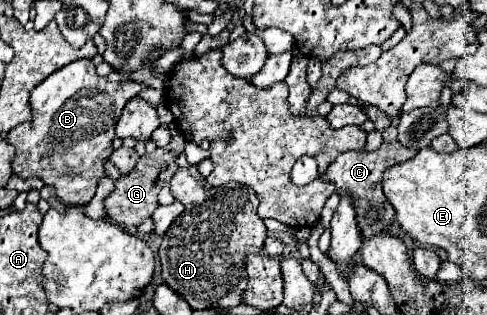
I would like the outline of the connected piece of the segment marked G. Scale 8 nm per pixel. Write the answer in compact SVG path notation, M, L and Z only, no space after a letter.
M174 122L169 126L172 134L172 140L168 146L164 148L156 148L154 152L146 152L144 156L138 158L134 170L130 174L120 174L120 178L114 182L114 190L102 200L104 202L104 210L106 210L106 218L112 220L112 224L118 224L122 228L130 228L130 226L138 226L142 224L146 218L152 216L152 212L158 206L158 192L162 188L164 182L168 182L174 174L174 170L178 168L176 164L176 156L184 150L186 140L180 134Z

